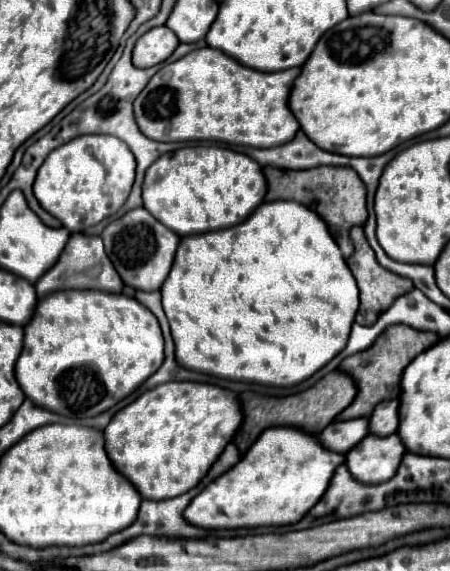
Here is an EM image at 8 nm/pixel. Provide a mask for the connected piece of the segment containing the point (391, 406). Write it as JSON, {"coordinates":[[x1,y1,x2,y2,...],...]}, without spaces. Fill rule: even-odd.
{"coordinates":[[384,400,374,408,374,414,370,416,370,432,378,436,390,436,398,430,400,418,398,418,400,400]]}

